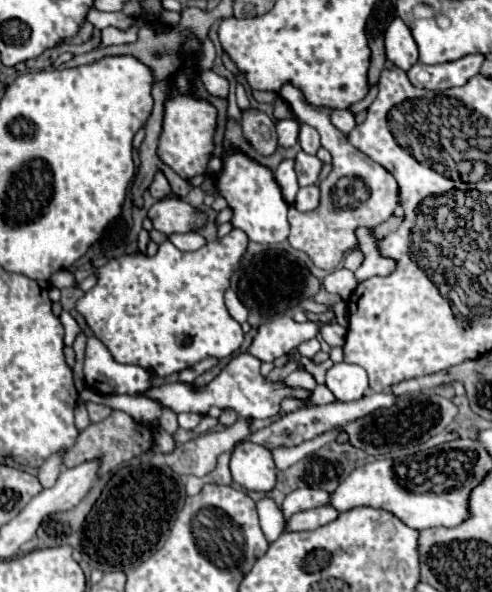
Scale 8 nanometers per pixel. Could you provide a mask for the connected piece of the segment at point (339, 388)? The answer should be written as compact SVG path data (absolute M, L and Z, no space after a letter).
M338 363L328 371L326 387L338 401L358 401L368 391L368 375L358 365Z

